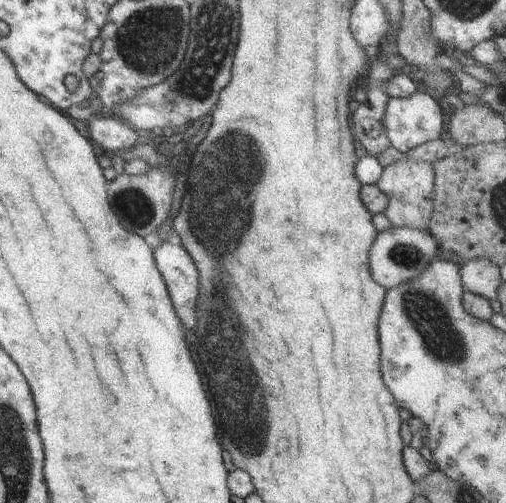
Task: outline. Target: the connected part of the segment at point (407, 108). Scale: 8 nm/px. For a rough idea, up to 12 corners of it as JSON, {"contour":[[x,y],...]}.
{"contour":[[417,91],[391,98],[383,121],[405,154],[443,133],[437,99]]}

